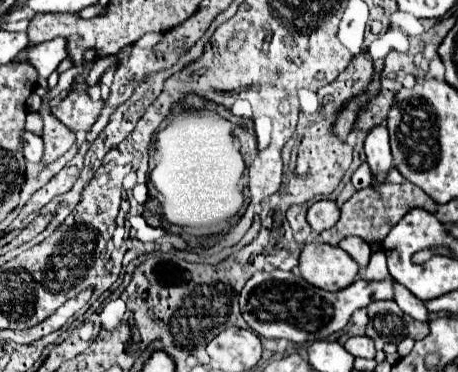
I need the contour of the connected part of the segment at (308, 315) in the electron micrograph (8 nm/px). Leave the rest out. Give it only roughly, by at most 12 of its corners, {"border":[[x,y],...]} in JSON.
{"border":[[292,271],[256,273],[240,293],[260,337],[308,343],[392,299],[392,279],[324,291]]}

